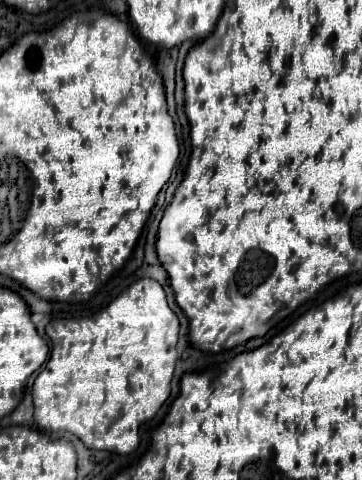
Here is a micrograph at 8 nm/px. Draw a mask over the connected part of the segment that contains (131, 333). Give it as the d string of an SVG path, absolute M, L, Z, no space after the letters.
M152 278L134 282L108 308L94 316L80 320L52 320L46 326L50 358L32 388L36 426L46 432L70 432L90 450L130 454L140 444L140 428L156 416L172 392L170 382L178 360L178 328L178 318L170 310L162 286Z

